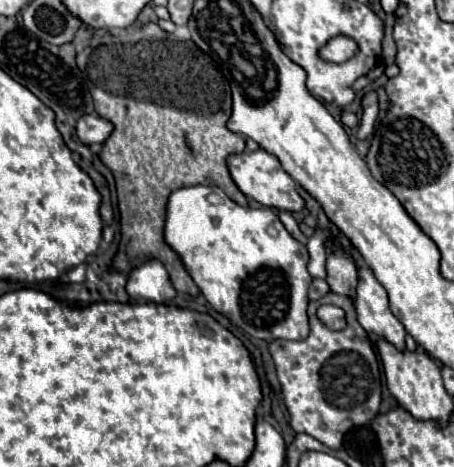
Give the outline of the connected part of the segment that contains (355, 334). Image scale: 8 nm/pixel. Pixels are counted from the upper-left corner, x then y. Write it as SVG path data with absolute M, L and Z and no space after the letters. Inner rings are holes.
M328 293L308 307L310 335L302 341L276 339L270 343L270 353L276 363L276 373L282 385L290 425L296 433L308 433L330 449L342 449L344 435L378 415L382 391L378 359L368 339L368 333L356 321L354 305L348 297ZM324 303L336 305L346 313L346 327L340 331L328 329L318 317L316 309Z

